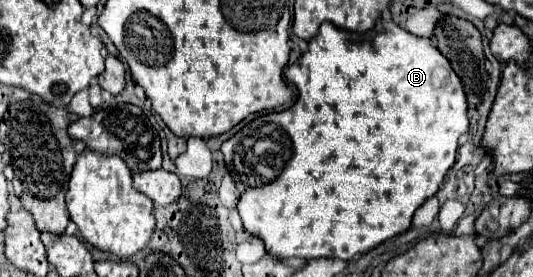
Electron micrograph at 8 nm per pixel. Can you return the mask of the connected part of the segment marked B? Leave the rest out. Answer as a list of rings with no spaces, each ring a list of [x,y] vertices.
[[[379,19],[374,29],[367,33],[351,33],[345,29],[335,27],[333,23],[325,21],[319,27],[319,33],[309,41],[309,49],[299,57],[299,61],[291,67],[287,67],[285,77],[297,85],[299,99],[295,105],[281,113],[267,113],[259,115],[253,121],[249,121],[237,135],[227,139],[221,147],[225,155],[227,171],[231,173],[237,189],[241,191],[239,199],[239,215],[243,219],[245,229],[251,235],[263,237],[265,249],[269,255],[275,255],[279,259],[287,257],[301,257],[301,259],[317,259],[317,257],[339,257],[343,261],[351,261],[357,253],[365,253],[385,239],[391,239],[411,227],[413,213],[417,207],[425,203],[425,199],[433,197],[437,189],[443,183],[445,173],[455,163],[459,137],[467,131],[469,119],[467,119],[467,97],[461,85],[461,79],[451,69],[449,61],[441,55],[437,45],[431,39],[421,39],[417,35],[411,35],[409,31],[401,29],[393,21]]]

